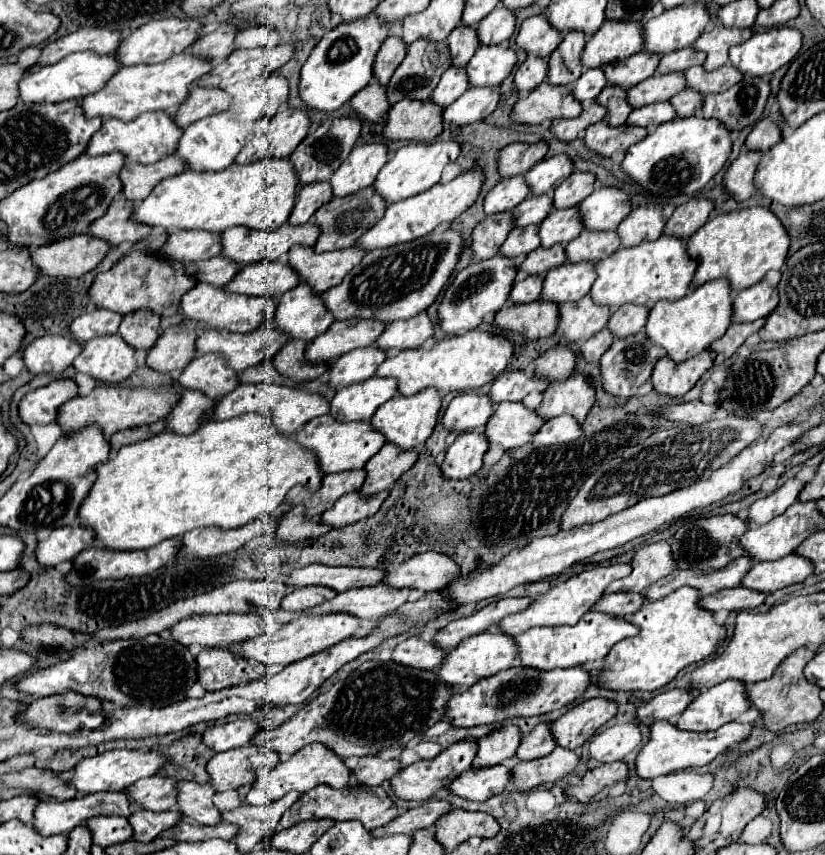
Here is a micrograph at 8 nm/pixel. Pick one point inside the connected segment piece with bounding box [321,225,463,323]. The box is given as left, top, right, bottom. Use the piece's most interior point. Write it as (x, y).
(397, 283)

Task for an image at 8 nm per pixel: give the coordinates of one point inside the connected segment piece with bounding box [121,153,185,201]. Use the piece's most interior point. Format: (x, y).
(139, 180)

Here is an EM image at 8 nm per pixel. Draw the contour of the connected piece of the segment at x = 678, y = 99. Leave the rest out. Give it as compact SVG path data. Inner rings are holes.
M683 89L681 93L677 93L671 99L671 105L677 109L677 117L691 117L691 115L695 115L695 107L697 107L697 113L699 113L701 97L703 97L703 93L697 93L693 89Z

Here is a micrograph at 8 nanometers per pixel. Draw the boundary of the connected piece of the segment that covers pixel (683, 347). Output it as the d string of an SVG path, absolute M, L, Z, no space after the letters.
M719 277L717 281L709 281L689 291L681 301L657 301L645 323L647 335L655 345L663 347L675 363L687 361L709 349L711 343L727 331L733 319L733 297L729 281Z

